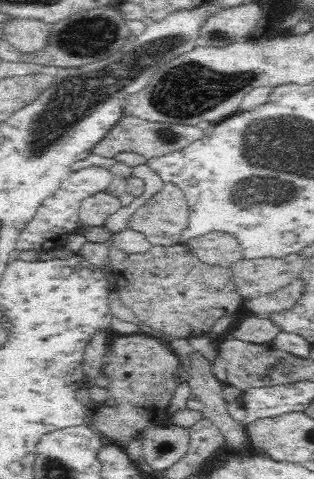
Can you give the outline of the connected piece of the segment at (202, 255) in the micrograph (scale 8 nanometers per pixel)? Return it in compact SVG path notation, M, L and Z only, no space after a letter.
M210 232L197 238L191 238L184 244L188 249L205 264L230 266L243 258L242 248L230 234Z

